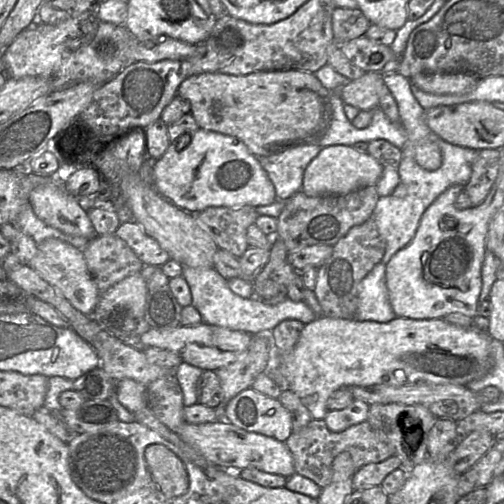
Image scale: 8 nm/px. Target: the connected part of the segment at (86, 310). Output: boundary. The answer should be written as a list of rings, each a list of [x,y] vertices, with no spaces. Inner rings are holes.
[[[49,238],[37,245],[36,254],[29,266],[68,300],[75,309],[87,316],[93,314],[100,293],[87,268],[81,250],[62,240]]]

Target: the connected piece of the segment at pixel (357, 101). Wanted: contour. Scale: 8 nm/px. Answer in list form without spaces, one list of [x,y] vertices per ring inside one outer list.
[[[382,71],[367,72],[344,86],[340,98],[344,104],[359,110],[371,110],[379,107],[381,89],[384,85]]]

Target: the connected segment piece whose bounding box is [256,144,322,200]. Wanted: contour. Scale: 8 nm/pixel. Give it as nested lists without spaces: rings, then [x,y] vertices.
[[[309,144],[256,157],[273,183],[278,200],[287,200],[302,190],[304,171],[321,149],[319,145]]]

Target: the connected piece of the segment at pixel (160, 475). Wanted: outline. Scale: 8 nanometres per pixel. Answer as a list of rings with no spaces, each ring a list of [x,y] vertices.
[[[160,444],[150,445],[145,450],[145,459],[154,482],[167,498],[181,496],[187,491],[187,472],[172,451]]]

